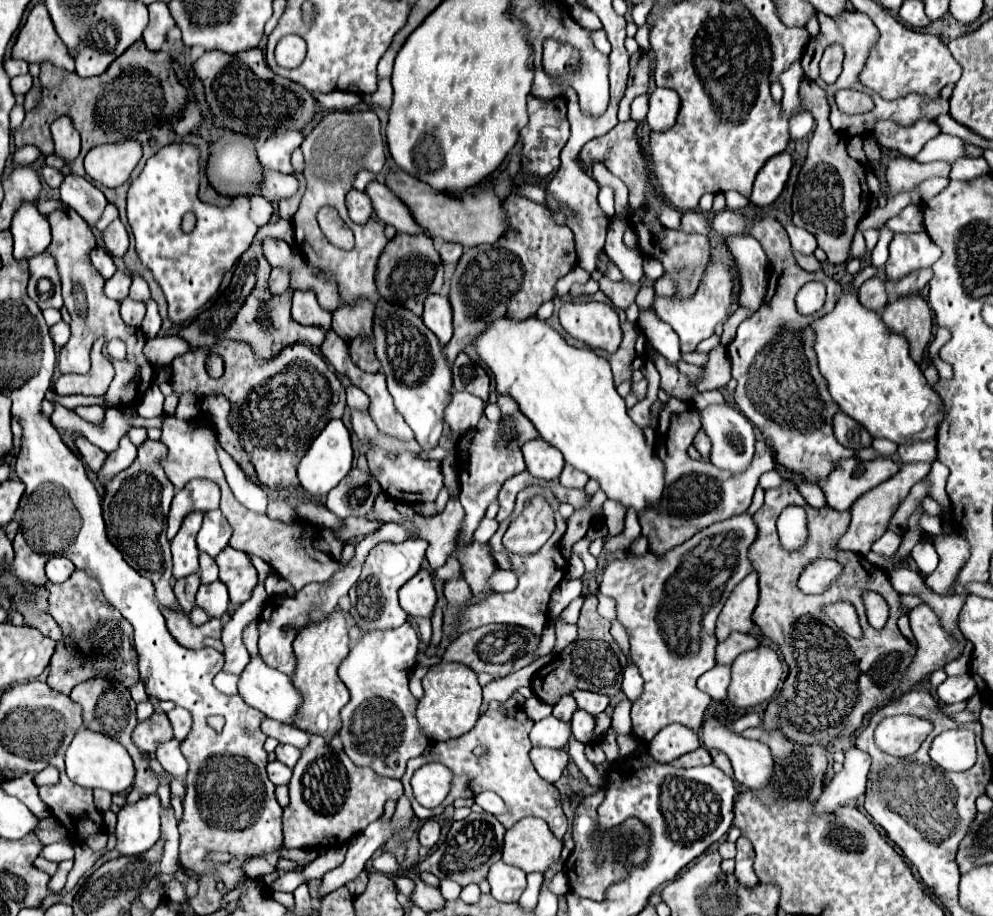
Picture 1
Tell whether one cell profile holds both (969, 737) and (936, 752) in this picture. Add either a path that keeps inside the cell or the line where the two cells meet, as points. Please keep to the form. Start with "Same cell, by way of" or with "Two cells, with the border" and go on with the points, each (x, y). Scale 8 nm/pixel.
Same cell, by way of (953, 748)

